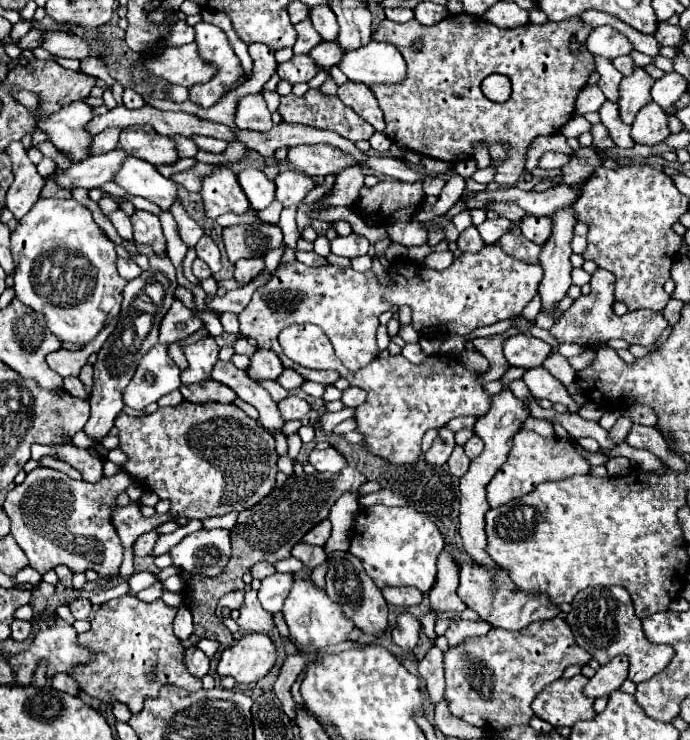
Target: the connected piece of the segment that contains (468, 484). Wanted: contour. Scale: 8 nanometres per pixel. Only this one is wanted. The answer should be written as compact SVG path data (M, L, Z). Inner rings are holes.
M502 388L498 394L492 396L490 408L484 416L480 416L474 424L476 436L484 440L484 450L478 458L472 460L468 472L460 478L460 536L464 542L464 550L472 556L474 562L480 562L482 566L492 566L492 558L486 552L486 534L484 534L484 514L488 512L488 502L486 502L486 484L492 480L492 476L498 472L498 468L506 462L512 436L522 428L528 412L522 408L522 402L508 390Z

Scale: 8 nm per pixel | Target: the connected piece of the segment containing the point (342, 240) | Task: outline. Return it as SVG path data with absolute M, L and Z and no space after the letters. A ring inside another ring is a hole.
M350 234L350 236L338 236L330 242L330 248L334 254L338 256L346 256L346 258L356 258L362 254L368 254L370 250L370 242L360 236L360 234Z

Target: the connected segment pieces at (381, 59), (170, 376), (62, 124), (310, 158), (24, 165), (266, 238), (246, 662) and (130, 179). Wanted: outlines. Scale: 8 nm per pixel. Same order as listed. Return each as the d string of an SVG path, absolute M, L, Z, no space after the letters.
M370 42L356 50L348 50L338 68L348 80L372 84L396 84L406 78L406 64L402 54L392 44Z
M156 342L144 354L134 378L126 386L124 402L134 410L142 410L164 394L178 390L180 384L180 368L168 356L168 344Z
M74 100L58 112L40 114L36 126L70 162L80 162L90 156L92 136L86 132L86 126L92 118L92 106L86 100Z
M330 144L294 146L288 152L288 160L296 166L296 170L308 176L338 176L344 168L358 164L354 156Z
M12 142L12 146L8 146L6 150L8 154L12 154L14 172L14 182L6 192L6 206L14 214L14 218L20 220L38 202L44 178L36 172L36 166L30 162L22 142Z
M250 224L250 226L228 226L222 232L224 248L230 262L240 258L264 256L268 248L282 246L282 230L272 224Z
M246 634L220 654L218 676L232 676L238 684L264 678L276 662L276 646L268 634Z
M126 158L120 172L114 176L114 182L130 196L142 196L158 204L162 210L170 210L178 200L178 184L164 178L150 162L140 158Z

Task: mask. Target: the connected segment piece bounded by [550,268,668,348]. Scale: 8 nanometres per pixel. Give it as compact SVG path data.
M598 268L590 279L591 291L588 296L580 296L574 300L570 310L564 312L564 316L550 328L550 332L560 342L574 342L580 346L594 348L598 344L604 344L612 338L622 338L628 344L640 344L640 346L652 346L662 336L662 332L668 326L668 320L664 318L662 310L636 310L624 316L616 316L612 310L614 304L614 274L608 270Z

